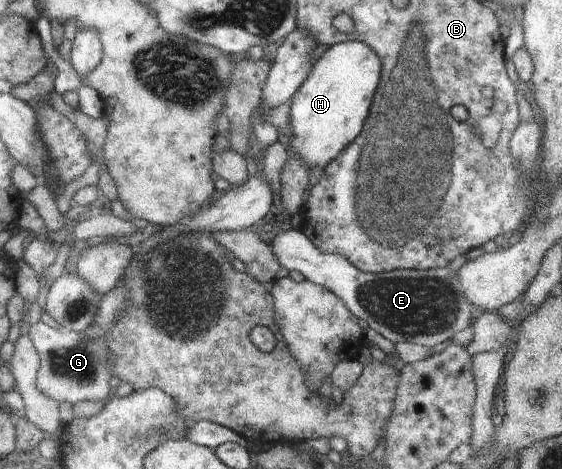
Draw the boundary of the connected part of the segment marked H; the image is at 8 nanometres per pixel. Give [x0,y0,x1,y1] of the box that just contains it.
[289,42,381,169]

